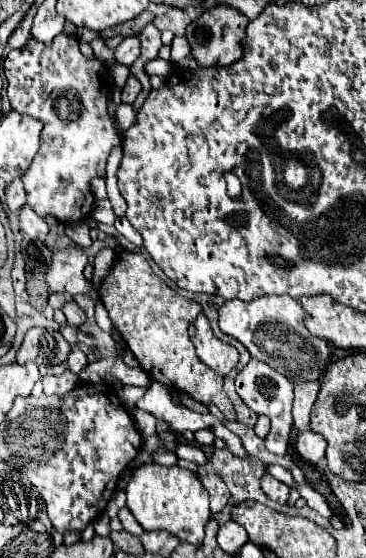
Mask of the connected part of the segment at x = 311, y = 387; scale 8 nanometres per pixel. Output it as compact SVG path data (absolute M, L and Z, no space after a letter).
M302 382L294 386L294 404L292 404L292 416L294 416L294 428L298 432L308 430L310 424L310 410L316 400L320 382Z

